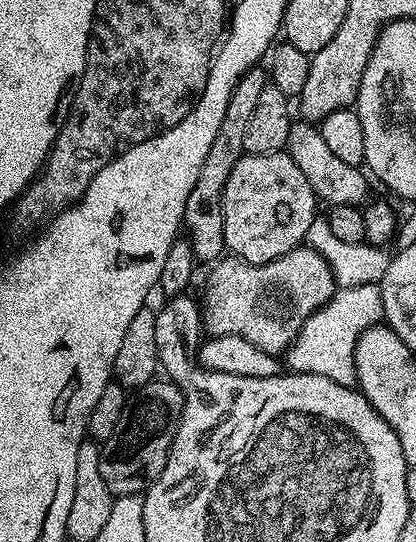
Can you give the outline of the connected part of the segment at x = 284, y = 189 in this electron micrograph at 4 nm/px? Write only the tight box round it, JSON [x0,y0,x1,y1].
[223,152,319,264]

